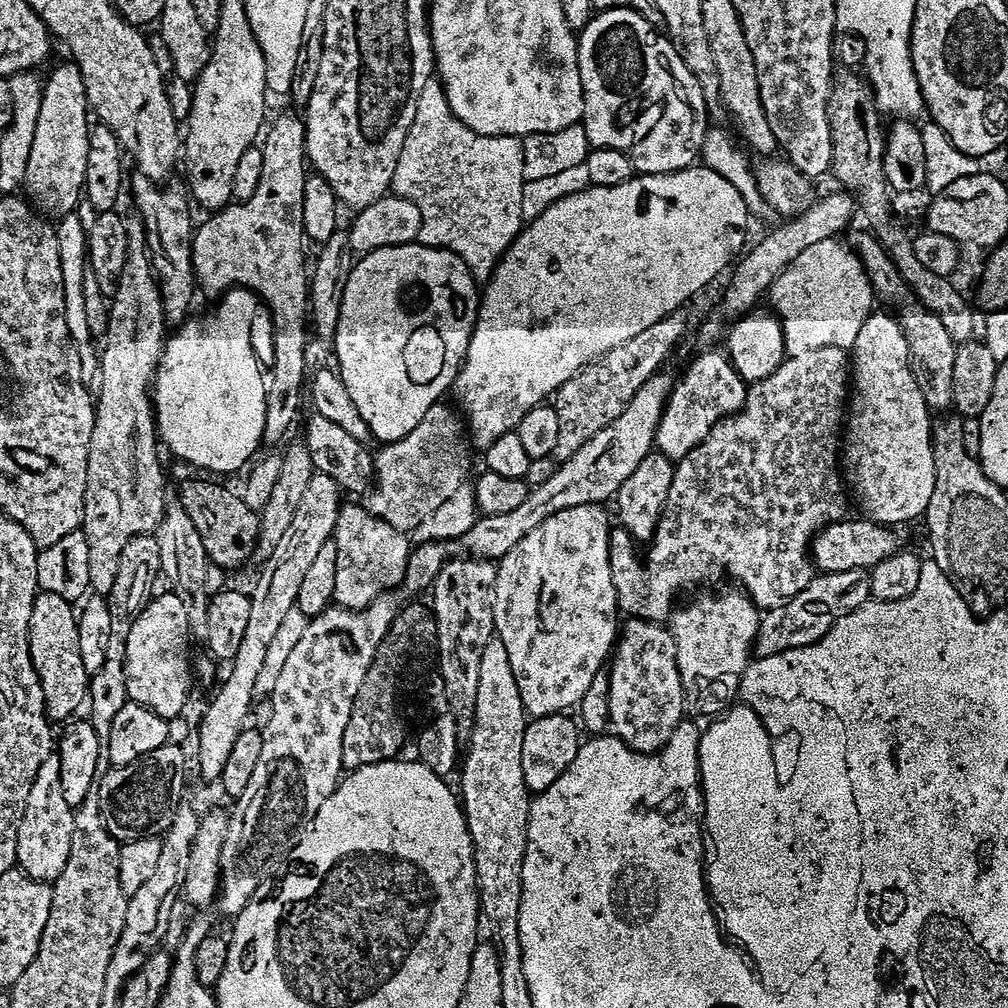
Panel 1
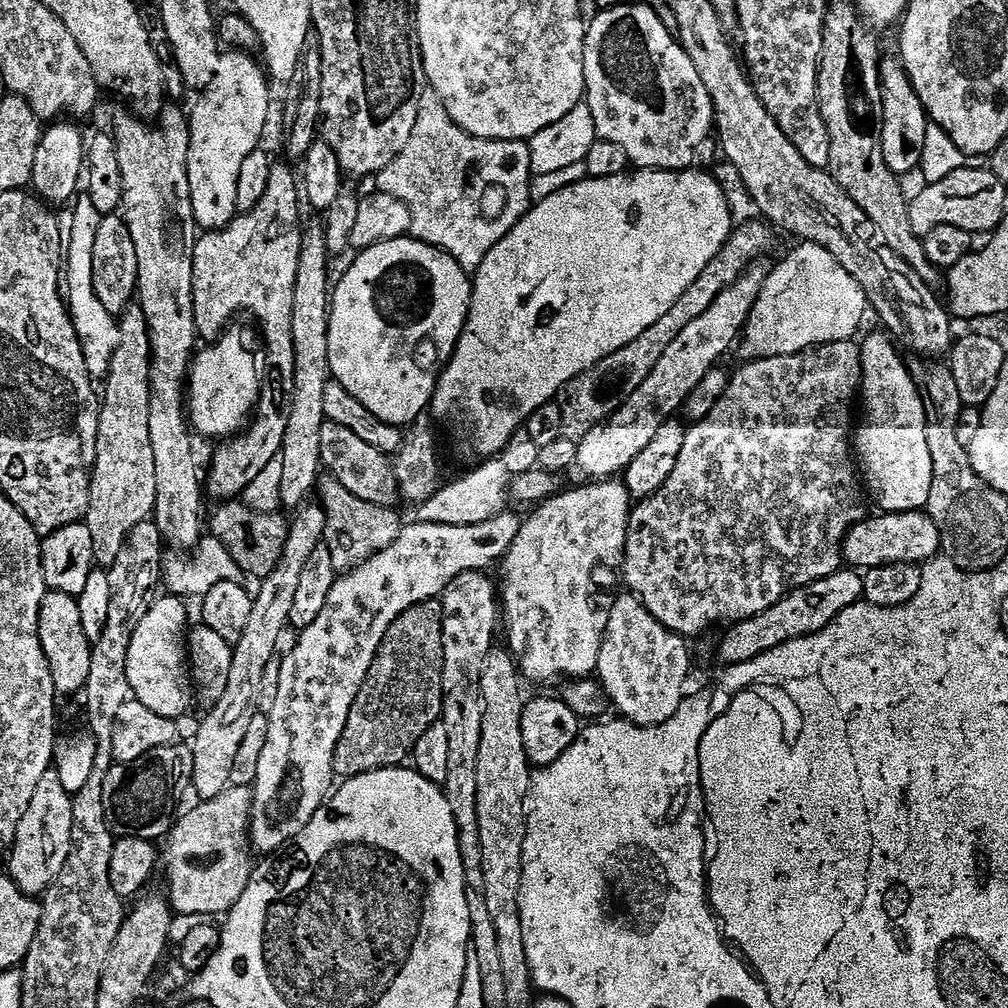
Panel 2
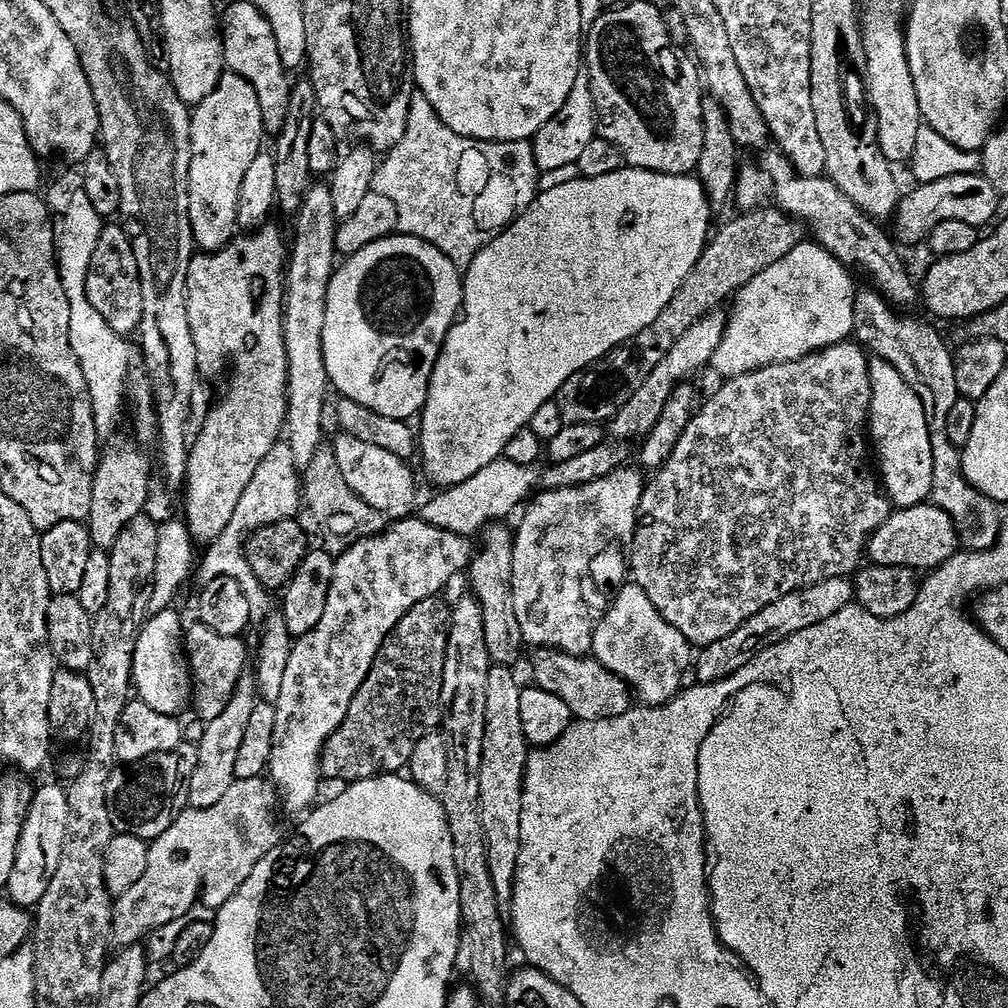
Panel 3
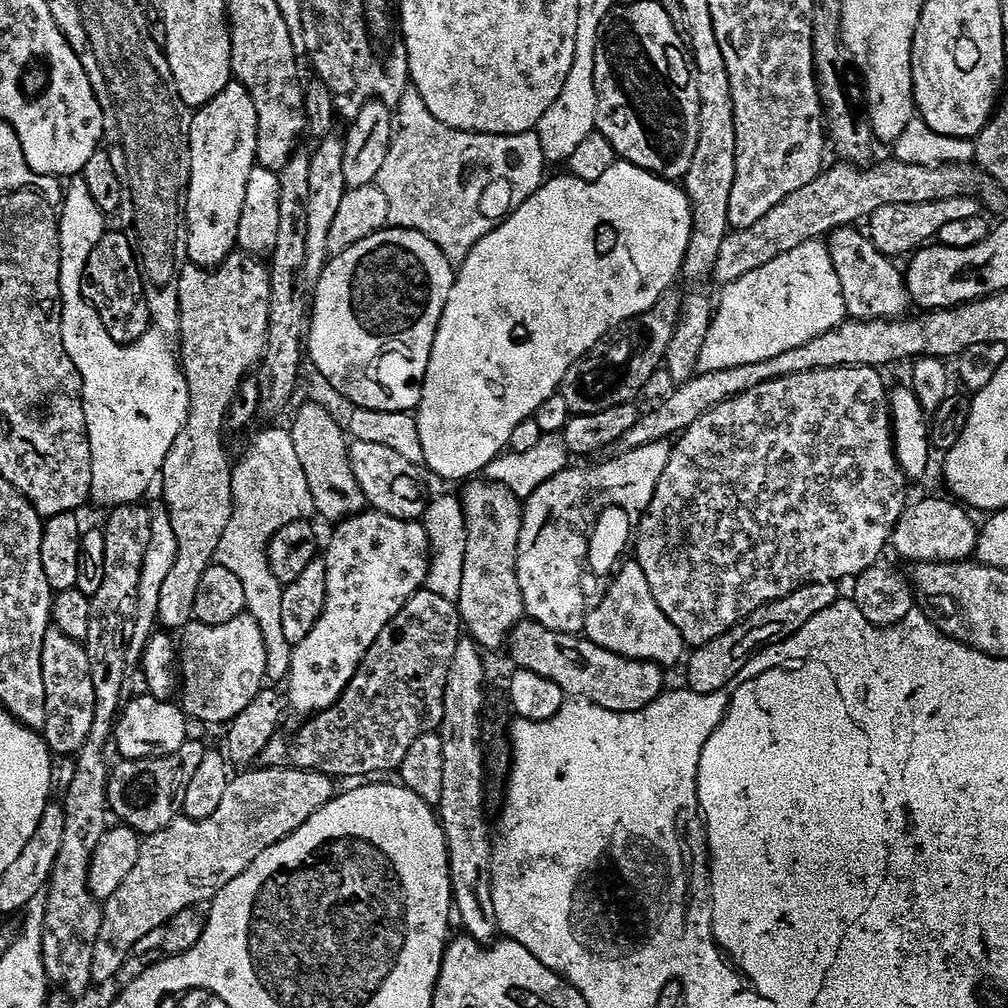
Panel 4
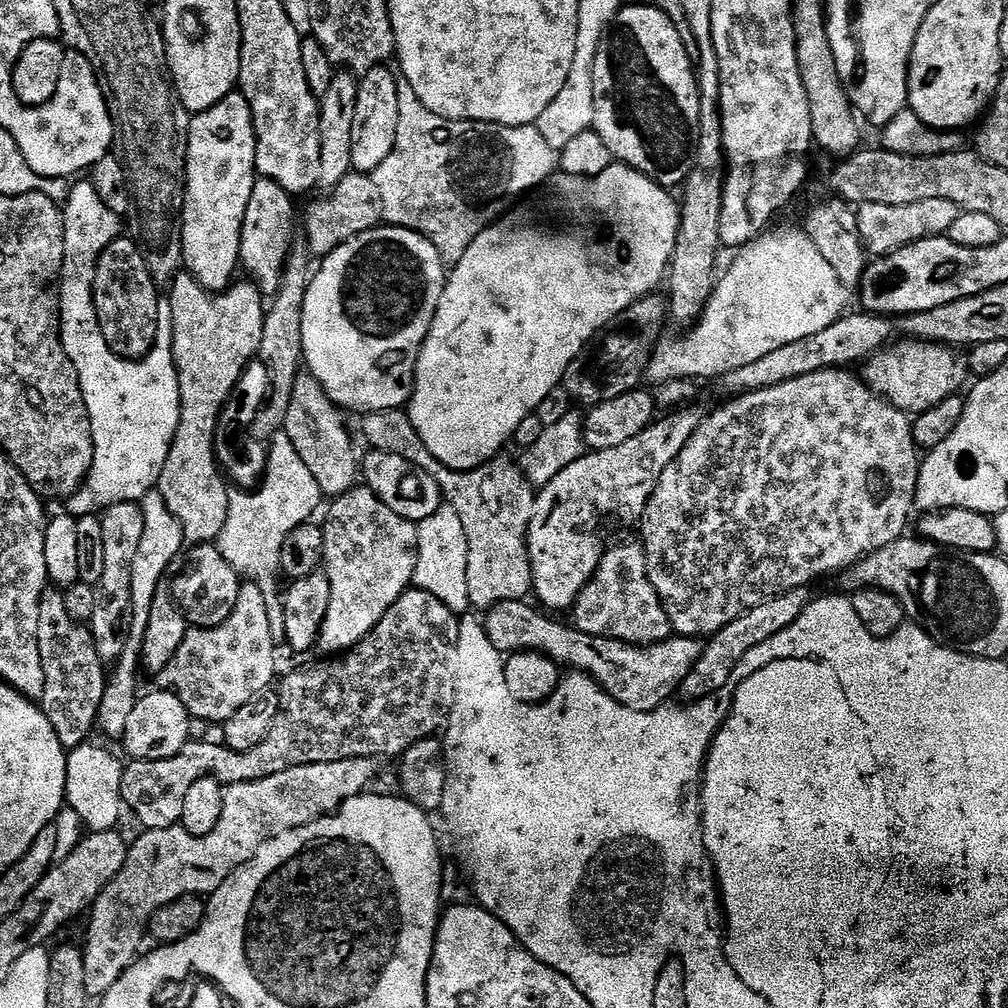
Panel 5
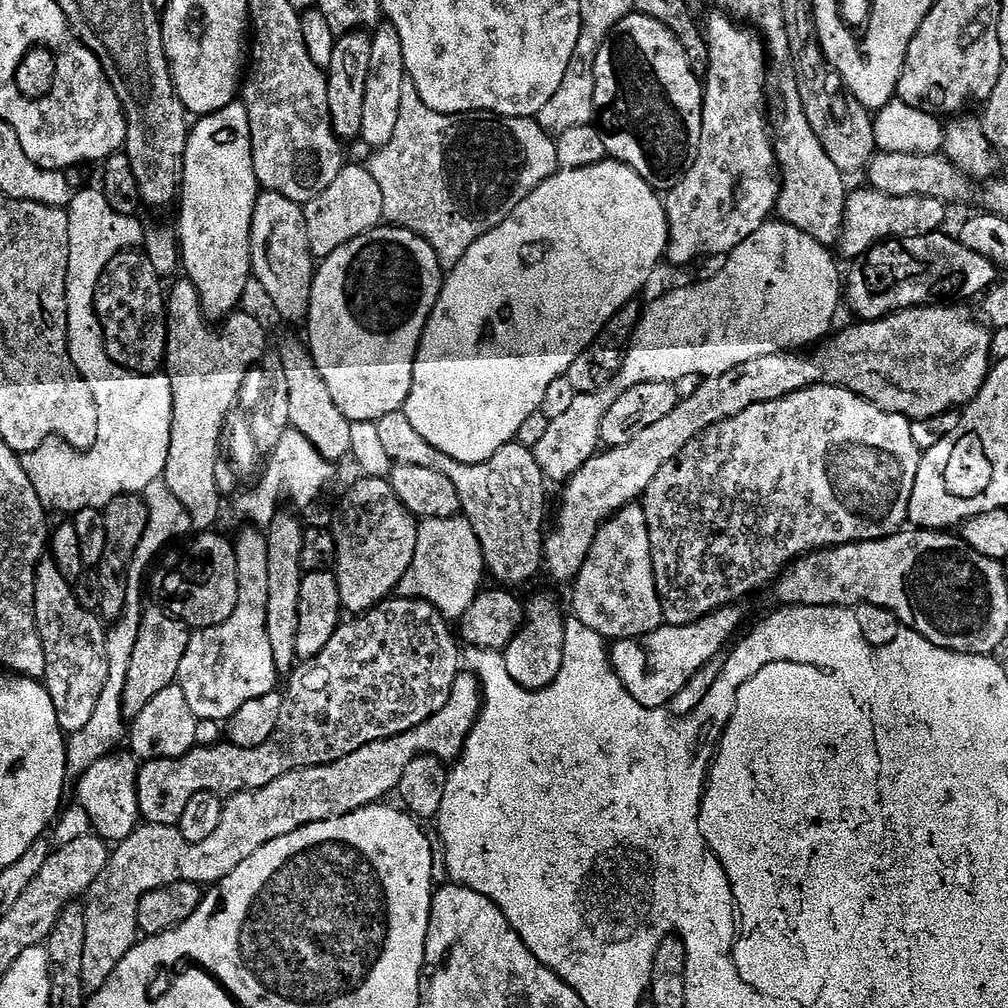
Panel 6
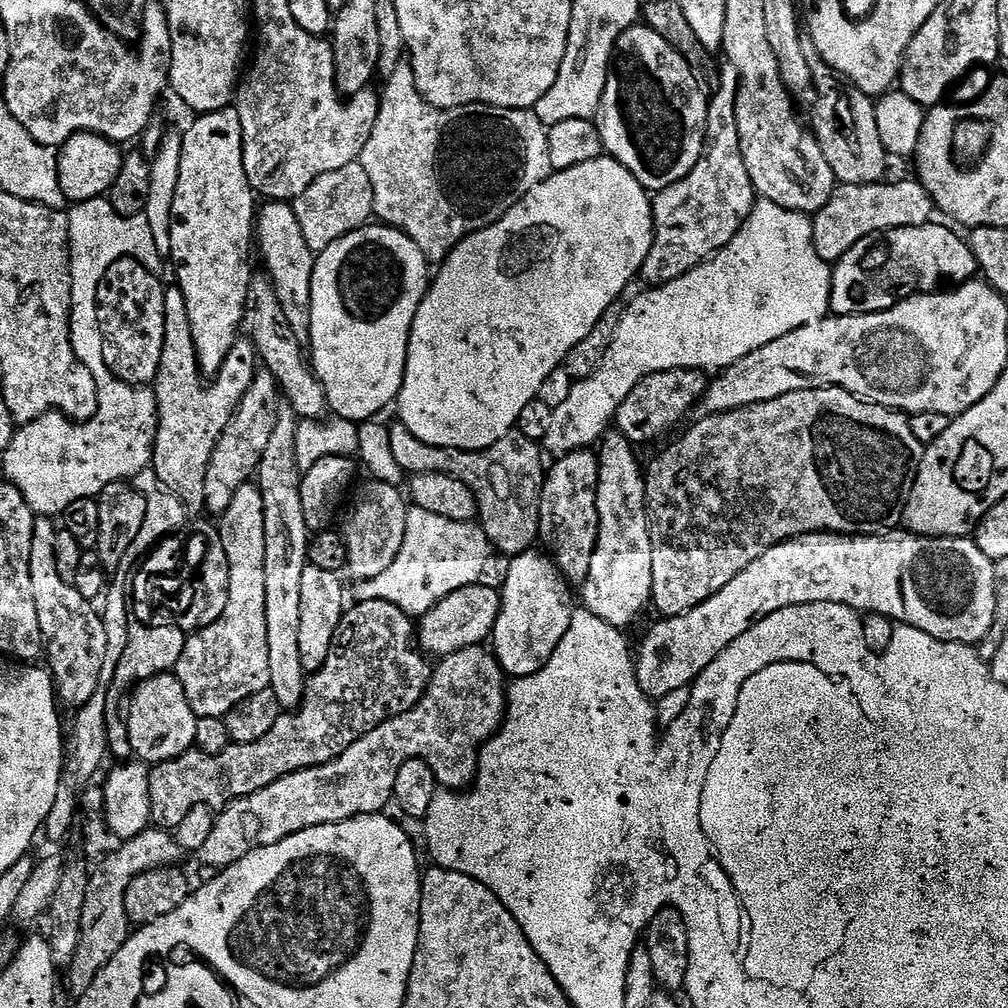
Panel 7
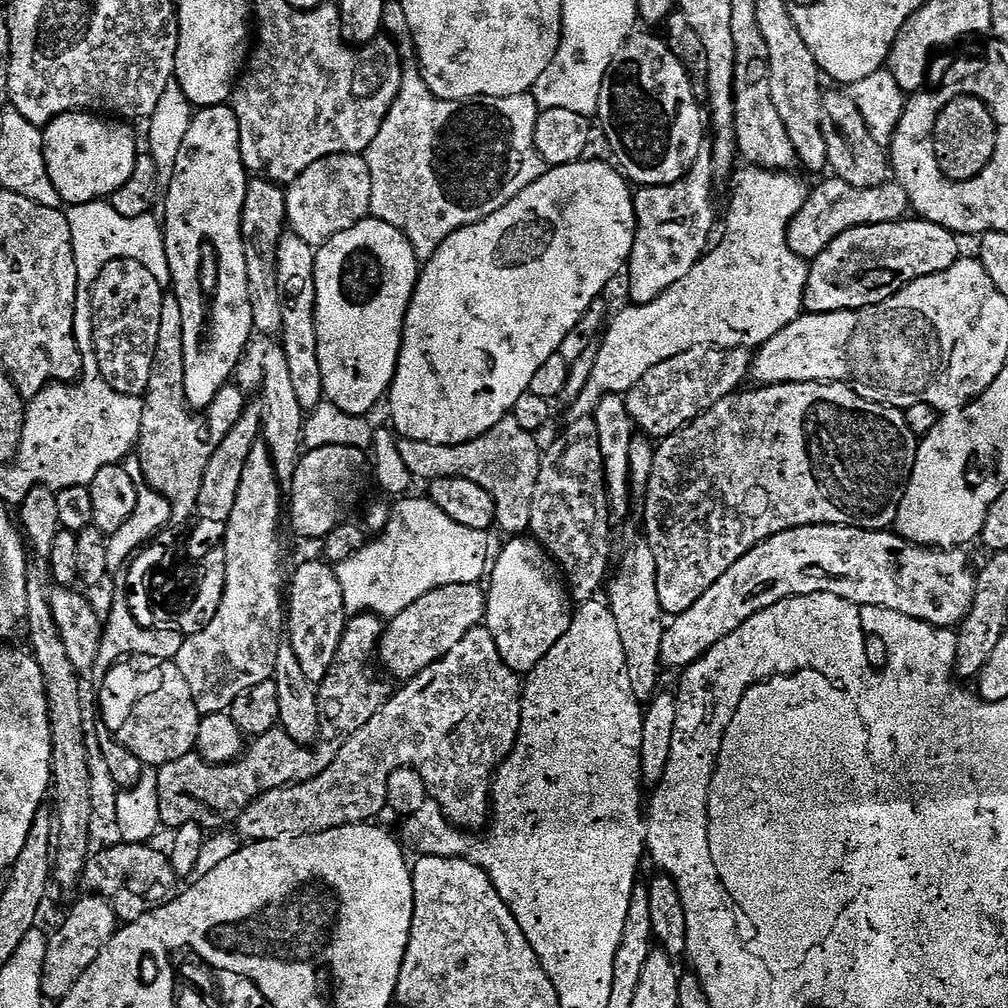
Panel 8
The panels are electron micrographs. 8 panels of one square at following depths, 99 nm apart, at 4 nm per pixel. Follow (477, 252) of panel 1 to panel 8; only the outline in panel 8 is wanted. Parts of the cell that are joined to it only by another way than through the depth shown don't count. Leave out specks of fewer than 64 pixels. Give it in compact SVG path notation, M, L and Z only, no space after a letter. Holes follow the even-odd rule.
M405 82L400 87L399 100L397 100L396 105L390 110L390 114L385 118L384 125L380 127L380 132L366 153L366 159L370 166L370 174L372 175L371 215L375 219L386 222L404 233L404 237L414 246L416 257L421 262L431 260L433 254L442 246L442 242L446 242L446 238L450 238L450 234L454 234L471 224L482 222L486 218L490 218L495 212L505 208L511 200L521 196L535 180L539 180L544 175L546 165L544 159L538 154L536 143L534 142L536 123L541 111L540 105L536 103L535 95L532 94L498 98L497 100L484 100L483 102L454 104L450 100L440 100L423 82L416 82L416 84Z

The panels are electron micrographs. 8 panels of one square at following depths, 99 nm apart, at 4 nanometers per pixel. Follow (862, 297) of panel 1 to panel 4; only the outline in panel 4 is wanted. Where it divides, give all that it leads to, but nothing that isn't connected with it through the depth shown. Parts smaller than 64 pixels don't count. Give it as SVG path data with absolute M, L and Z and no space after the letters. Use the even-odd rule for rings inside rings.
M820 240L806 242L774 258L774 262L758 266L758 270L750 270L750 274L738 278L738 282L727 285L721 292L724 293L720 300L718 296L697 373L766 362L766 358L806 346L810 338L834 330L846 319L842 282L838 282L827 243Z

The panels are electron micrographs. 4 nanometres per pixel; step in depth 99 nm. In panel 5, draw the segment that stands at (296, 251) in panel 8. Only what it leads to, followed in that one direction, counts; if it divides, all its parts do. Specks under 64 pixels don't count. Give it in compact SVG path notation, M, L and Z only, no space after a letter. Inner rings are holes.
M257 179L246 207L242 222L240 261L243 271L249 272L251 283L260 289L265 297L272 298L282 282L287 256L291 252L294 237L298 232L298 216L293 197L282 186L272 180Z

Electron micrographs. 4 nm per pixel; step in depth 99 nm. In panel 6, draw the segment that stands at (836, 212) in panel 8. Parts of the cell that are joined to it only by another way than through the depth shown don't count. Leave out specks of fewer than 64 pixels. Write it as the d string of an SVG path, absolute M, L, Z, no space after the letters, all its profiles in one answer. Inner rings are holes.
M863 186L857 190L849 191L846 210L844 211L844 228L840 232L838 241L839 255L845 256L848 262L855 261L857 258L869 252L870 249L889 238L903 238L906 236L925 236L931 232L941 231L942 225L946 220L947 205L943 200L926 198L925 196L891 196L885 192L878 192L871 186Z

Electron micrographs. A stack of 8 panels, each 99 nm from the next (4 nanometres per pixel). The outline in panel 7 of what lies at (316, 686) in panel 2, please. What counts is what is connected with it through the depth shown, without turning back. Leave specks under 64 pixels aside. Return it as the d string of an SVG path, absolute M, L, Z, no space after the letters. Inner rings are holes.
M371 482L360 492L360 497L356 500L356 505L352 508L352 513L348 516L348 521L342 527L342 535L348 550L347 571L352 572L356 582L373 580L380 574L386 574L390 566L394 566L394 560L402 550L402 544L406 538L406 522L408 518L409 501L406 499L399 487L379 482Z

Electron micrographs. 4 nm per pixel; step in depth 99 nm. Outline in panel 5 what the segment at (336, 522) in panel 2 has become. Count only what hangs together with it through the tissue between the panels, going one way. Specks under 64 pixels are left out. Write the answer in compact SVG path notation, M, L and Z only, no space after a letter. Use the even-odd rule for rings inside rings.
M300 374L294 382L283 431L294 442L298 458L306 462L310 474L318 482L325 497L335 498L346 494L358 484L358 456L352 449L352 436L344 425L345 413L336 407L326 390L310 374Z

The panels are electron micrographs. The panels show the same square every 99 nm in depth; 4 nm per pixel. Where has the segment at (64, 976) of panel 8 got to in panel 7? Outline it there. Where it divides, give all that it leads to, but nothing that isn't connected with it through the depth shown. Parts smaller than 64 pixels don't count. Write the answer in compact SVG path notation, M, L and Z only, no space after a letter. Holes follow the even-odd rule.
M149 830L138 834L133 840L125 840L121 843L117 852L111 852L105 855L99 861L100 864L90 875L90 886L86 886L86 910L82 910L82 938L78 942L78 950L76 956L72 959L70 967L67 969L68 984L72 987L73 997L79 998L84 995L90 985L94 982L94 978L98 978L98 974L110 962L110 958L114 958L114 954L118 954L118 950L128 940L130 935L130 923L126 912L126 894L130 889L130 884L134 882L137 875L148 869L167 868L177 863L176 859L182 856L182 849L176 843L173 833L168 830L160 830L164 832L155 832Z

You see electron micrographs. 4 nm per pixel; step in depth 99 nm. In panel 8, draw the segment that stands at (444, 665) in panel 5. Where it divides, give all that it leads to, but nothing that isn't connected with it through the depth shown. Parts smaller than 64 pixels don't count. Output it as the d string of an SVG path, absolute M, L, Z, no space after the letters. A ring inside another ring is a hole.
M372 613L353 615L345 623L345 647L347 649L348 647L355 648L356 651L350 653L348 657L345 655L342 664L345 664L349 672L354 674L356 680L333 679L320 692L323 713L327 717L328 715L332 717L333 724L344 730L363 731L383 711L383 707L391 697L389 696L389 686L377 676L375 668L368 664L368 658L364 655L370 653L373 655L379 649L380 639L383 637L385 630L383 619ZM279 726L259 737L253 744L256 745L253 746L252 753L250 753L250 748L247 755L240 757L239 760L232 761L231 764L208 764L198 754L189 754L180 760L175 760L173 764L163 765L159 769L160 781L155 781L154 784L163 811L165 813L172 812L177 825L199 824L204 830L224 828L227 824L235 825L240 819L241 812L244 812L253 803L258 794L310 780L320 775L322 768L331 765L336 757L335 751L332 752L328 746L319 745L317 749L312 749L307 745L294 742L294 738L290 738L290 734L286 734L283 728Z

